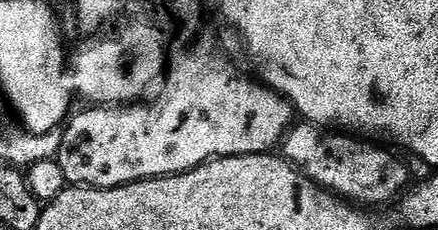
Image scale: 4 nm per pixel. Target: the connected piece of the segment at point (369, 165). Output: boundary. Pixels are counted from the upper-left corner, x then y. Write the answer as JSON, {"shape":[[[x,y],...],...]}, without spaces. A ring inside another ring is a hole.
{"shape":[[[308,123],[294,124],[285,134],[283,142],[285,160],[302,175],[322,189],[358,207],[389,205],[393,200],[394,204],[410,188],[408,167],[395,154],[388,153],[385,149],[388,148]]]}

